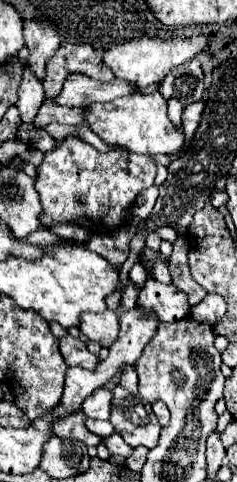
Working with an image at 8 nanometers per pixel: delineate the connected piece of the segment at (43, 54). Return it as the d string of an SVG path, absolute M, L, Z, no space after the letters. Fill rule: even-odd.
M38 20L24 24L24 40L30 50L28 68L42 82L46 78L46 62L56 54L60 46L60 36L50 24L42 24Z

